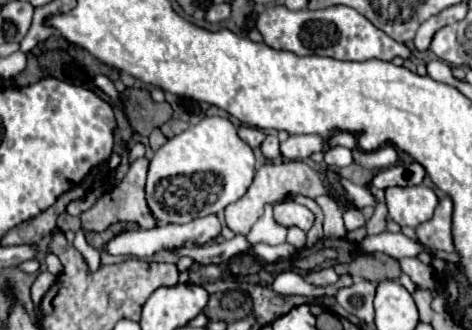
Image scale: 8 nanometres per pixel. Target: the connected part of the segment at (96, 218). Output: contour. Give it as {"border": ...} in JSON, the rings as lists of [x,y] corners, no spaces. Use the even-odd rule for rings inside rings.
{"border":[[[138,158],[130,166],[130,170],[126,172],[126,176],[122,178],[122,182],[116,188],[112,188],[110,192],[104,192],[90,210],[82,212],[80,220],[82,220],[84,230],[88,230],[88,232],[104,232],[108,226],[112,226],[116,222],[134,222],[144,230],[148,230],[152,226],[164,226],[162,222],[156,222],[156,218],[152,218],[152,210],[148,210],[148,202],[144,198],[146,174],[148,174],[148,158]]]}

